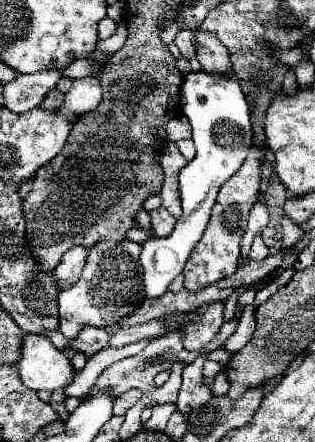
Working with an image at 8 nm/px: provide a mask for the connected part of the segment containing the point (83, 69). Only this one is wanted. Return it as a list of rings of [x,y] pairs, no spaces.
[[[93,55],[87,57],[87,59],[79,59],[79,61],[73,61],[69,67],[65,67],[61,71],[63,77],[67,79],[79,79],[79,77],[87,77],[93,73],[93,67],[95,67],[95,61],[93,61]]]

